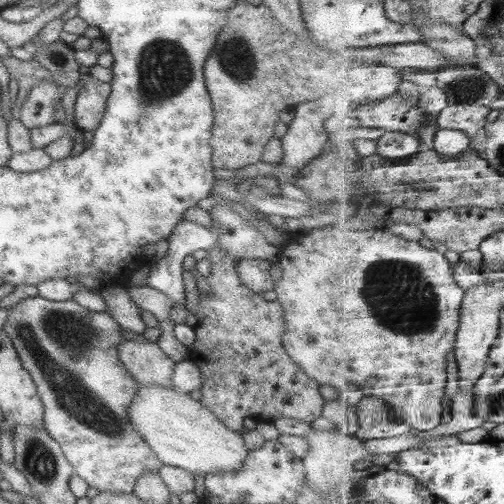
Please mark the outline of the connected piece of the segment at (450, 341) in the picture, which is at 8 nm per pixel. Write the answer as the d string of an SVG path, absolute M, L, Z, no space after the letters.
M331 226L306 230L304 236L281 247L278 261L283 270L281 280L274 282L276 300L283 308L285 324L281 345L291 360L309 377L322 387L328 394L336 393L341 386L357 385L365 391L365 395L386 400L395 409L395 416L403 425L420 432L435 430L443 422L443 399L447 388L447 355L456 348L456 340L462 323L462 306L466 290L459 286L453 278L453 268L447 256L437 250L429 250L419 242L409 242L399 236L393 236L382 230L355 231L332 228Z

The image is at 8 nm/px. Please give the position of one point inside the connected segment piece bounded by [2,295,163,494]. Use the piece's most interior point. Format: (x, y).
(71, 352)

